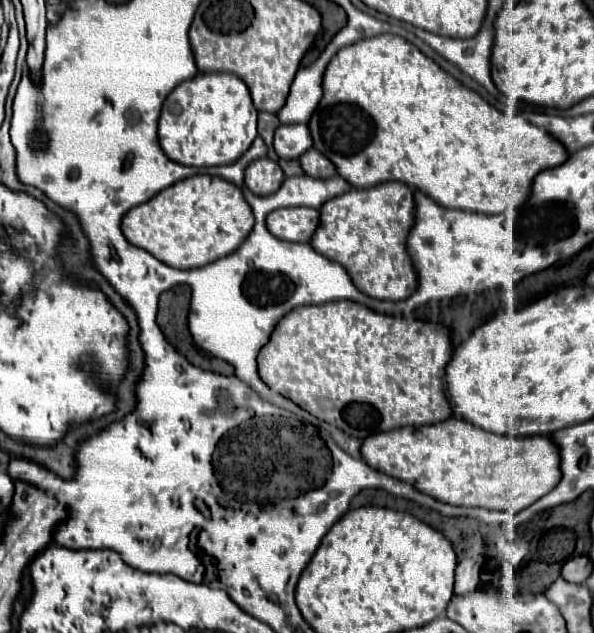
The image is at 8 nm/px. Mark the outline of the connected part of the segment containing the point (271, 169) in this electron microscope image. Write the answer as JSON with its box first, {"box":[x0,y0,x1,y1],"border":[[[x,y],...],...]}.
{"box":[244,158,284,196],"border":[[[270,158],[254,160],[244,172],[246,188],[258,196],[266,196],[266,194],[276,192],[280,188],[282,178],[284,178],[284,174],[282,174],[280,166]]]}

